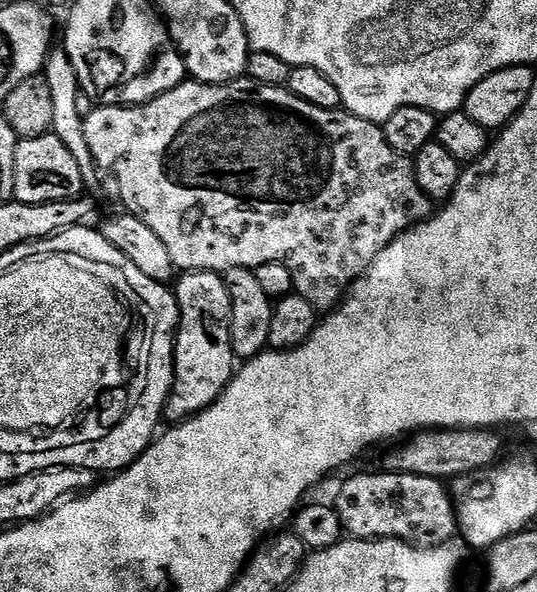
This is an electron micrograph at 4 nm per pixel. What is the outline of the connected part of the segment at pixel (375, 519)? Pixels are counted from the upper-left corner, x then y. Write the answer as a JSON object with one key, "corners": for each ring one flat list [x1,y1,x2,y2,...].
{"corners":[[381,469,371,475,354,475,332,499,332,505,338,510,342,530,347,536,356,539,400,539,403,543,412,543,415,547,438,547,453,540,459,534,458,513,454,505,451,488,441,479,409,475,403,471]]}

